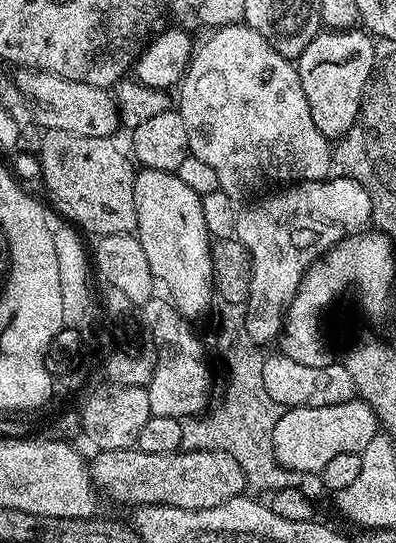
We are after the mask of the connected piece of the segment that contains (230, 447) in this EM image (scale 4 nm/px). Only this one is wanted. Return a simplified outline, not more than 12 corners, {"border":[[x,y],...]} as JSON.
{"border":[[245,306],[217,330],[225,391],[182,421],[181,450],[239,460],[257,490],[298,485],[273,451],[283,407]]}

